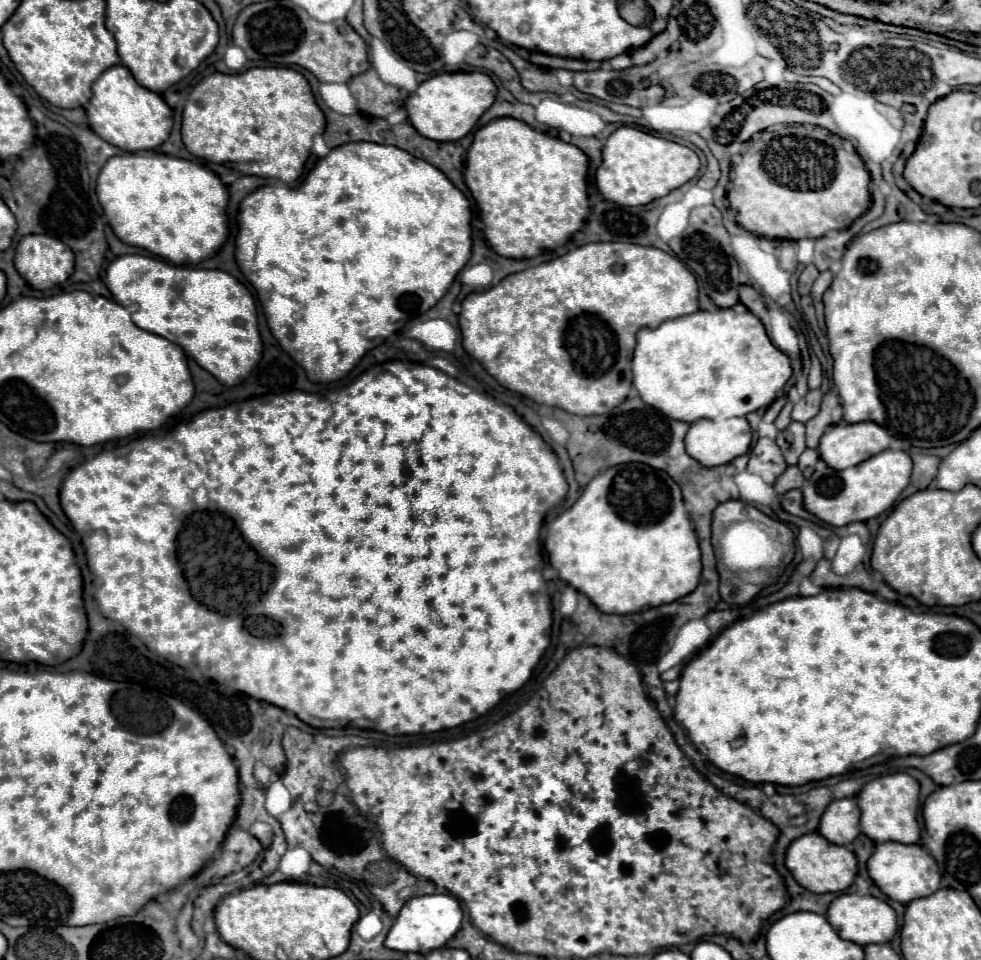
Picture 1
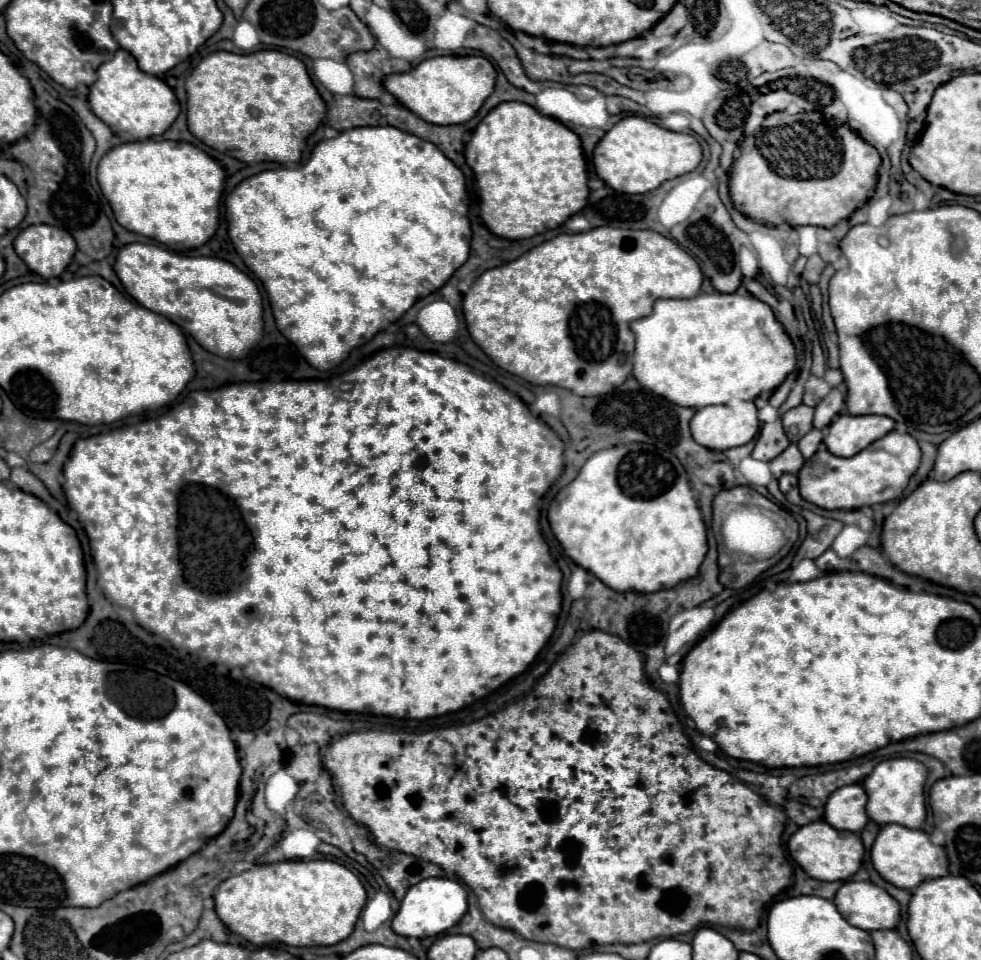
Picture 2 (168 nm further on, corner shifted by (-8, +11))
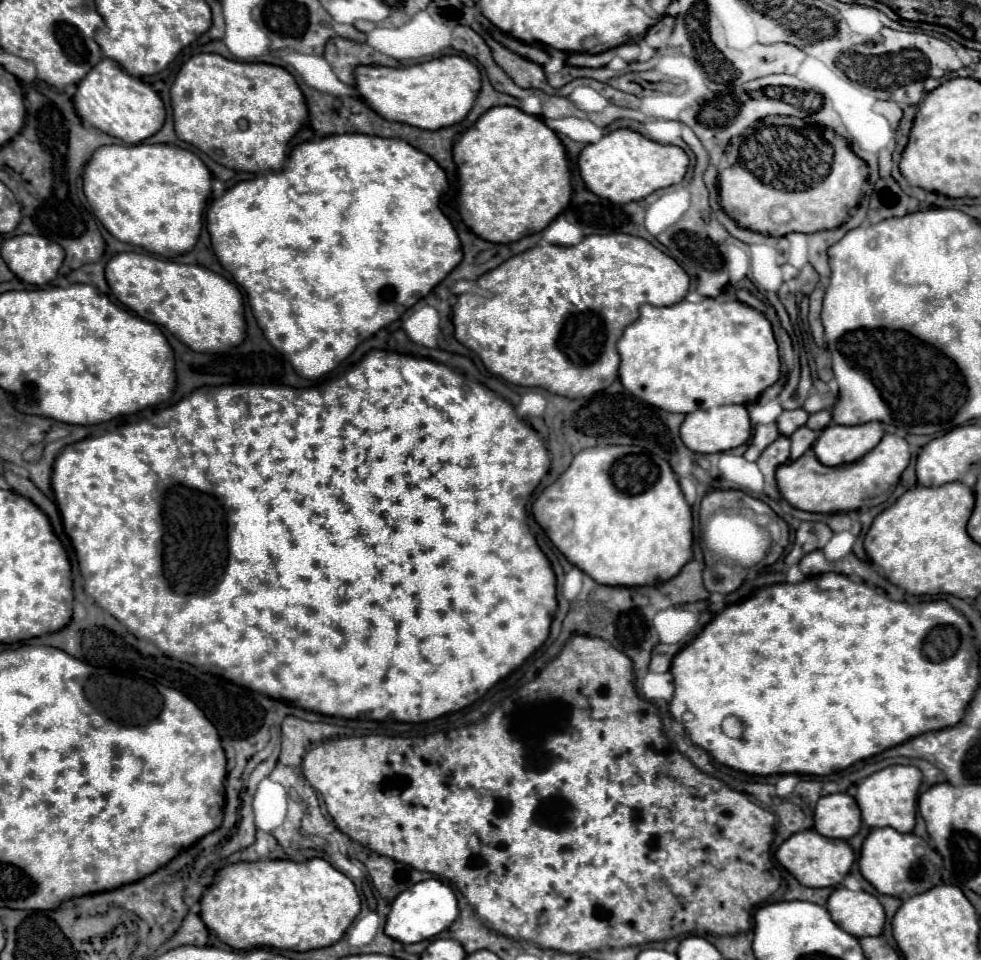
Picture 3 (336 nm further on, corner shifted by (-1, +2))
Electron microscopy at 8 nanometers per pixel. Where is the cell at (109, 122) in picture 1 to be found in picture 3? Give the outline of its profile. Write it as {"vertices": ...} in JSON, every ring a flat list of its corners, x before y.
{"vertices":[[107,57,101,59,77,85,73,105,81,119,129,145,137,145,149,139,165,123,165,105,161,97,141,79,127,75,123,67,119,67,119,63]]}

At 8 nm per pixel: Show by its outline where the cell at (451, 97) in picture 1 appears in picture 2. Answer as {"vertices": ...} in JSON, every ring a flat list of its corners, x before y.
{"vertices":[[434,56,422,60,408,72,390,74,390,78,382,84,402,106,426,122,448,126,470,120,480,110,482,102,492,94,494,82,496,70,484,56]]}

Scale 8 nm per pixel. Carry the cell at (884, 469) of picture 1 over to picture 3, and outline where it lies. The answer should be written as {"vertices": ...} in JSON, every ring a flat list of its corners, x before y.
{"vertices":[[885,435,881,443,871,449,861,459,827,467,819,463,815,455,803,455,795,463,791,461,787,467,779,467,777,485,781,495,797,509,811,513,841,513,841,511,859,511,863,507,875,507,889,499,893,489,897,487,901,473,907,469,911,459,909,445,903,437]]}

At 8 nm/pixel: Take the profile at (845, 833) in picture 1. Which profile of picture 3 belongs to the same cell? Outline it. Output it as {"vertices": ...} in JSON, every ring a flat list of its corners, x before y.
{"vertices":[[847,793,825,795,815,807,815,831,831,839,851,839,861,827,861,811]]}

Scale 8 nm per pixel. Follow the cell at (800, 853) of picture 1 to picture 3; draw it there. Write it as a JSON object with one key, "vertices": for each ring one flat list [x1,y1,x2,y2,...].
{"vertices":[[807,829,791,835,775,853,777,861,805,887,837,887,847,877,855,855,847,841,843,839,823,839,815,829]]}

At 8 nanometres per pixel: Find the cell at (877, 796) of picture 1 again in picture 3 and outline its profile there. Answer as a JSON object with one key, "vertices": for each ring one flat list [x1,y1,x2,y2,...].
{"vertices":[[891,765,869,775,863,783,857,785,855,793,863,821,871,829,895,827,895,831,911,833,915,827,915,805,917,805,919,785,921,785,921,771,911,765]]}

